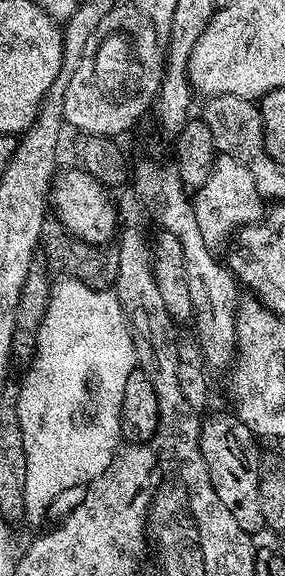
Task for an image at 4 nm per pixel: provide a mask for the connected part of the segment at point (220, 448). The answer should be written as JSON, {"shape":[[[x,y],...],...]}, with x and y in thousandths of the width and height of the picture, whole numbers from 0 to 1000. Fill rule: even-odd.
{"shape":[[[814,714],[723,720],[705,733],[698,774],[712,781],[712,802],[740,823],[740,844],[768,858],[768,872],[811,885],[811,899],[877,927],[930,917],[923,884],[909,872],[909,830],[916,828],[919,780],[902,780],[895,753]]]}

